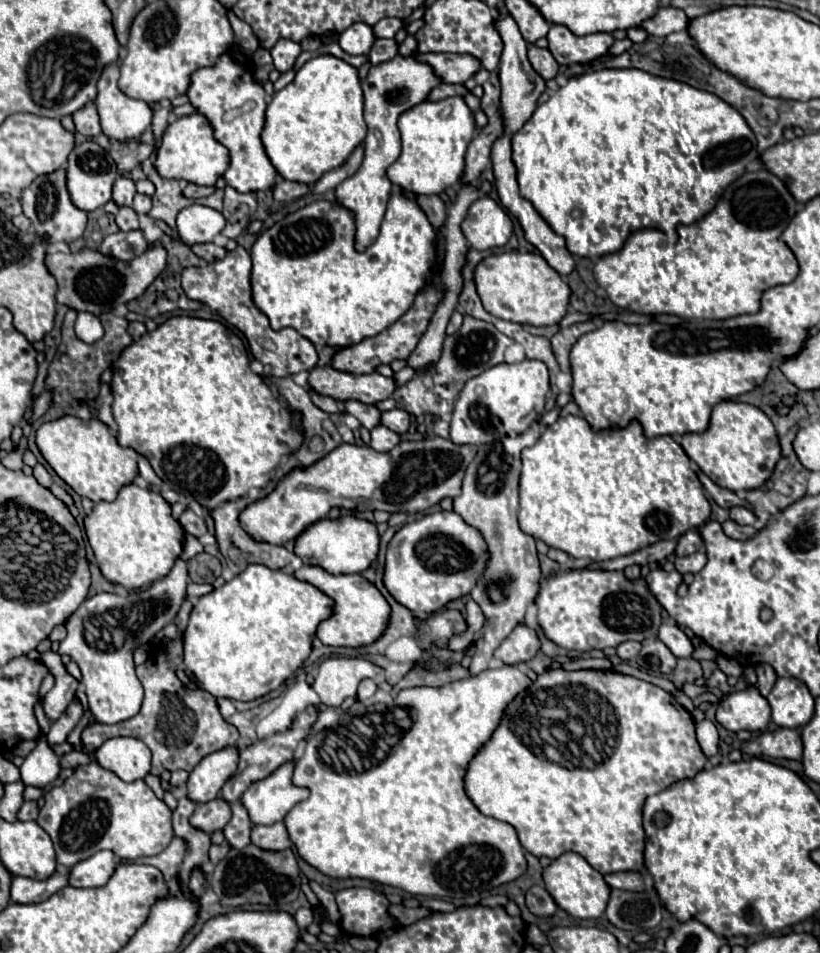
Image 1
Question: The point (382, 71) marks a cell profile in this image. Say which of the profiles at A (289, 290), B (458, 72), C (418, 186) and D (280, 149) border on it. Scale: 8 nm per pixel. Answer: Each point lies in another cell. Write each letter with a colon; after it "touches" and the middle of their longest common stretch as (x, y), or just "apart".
A: touches (355, 221)
B: touches (430, 65)
C: touches (400, 140)
D: touches (362, 112)

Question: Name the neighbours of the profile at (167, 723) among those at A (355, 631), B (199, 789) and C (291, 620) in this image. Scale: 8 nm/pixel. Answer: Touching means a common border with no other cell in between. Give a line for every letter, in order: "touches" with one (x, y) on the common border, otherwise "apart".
A: apart
B: touches (211, 753)
C: touches (184, 632)

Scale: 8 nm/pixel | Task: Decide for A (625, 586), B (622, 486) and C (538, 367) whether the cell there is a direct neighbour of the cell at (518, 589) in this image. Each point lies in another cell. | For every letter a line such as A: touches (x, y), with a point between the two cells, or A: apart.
A: touches (538, 583)
B: touches (518, 488)
C: touches (509, 435)

